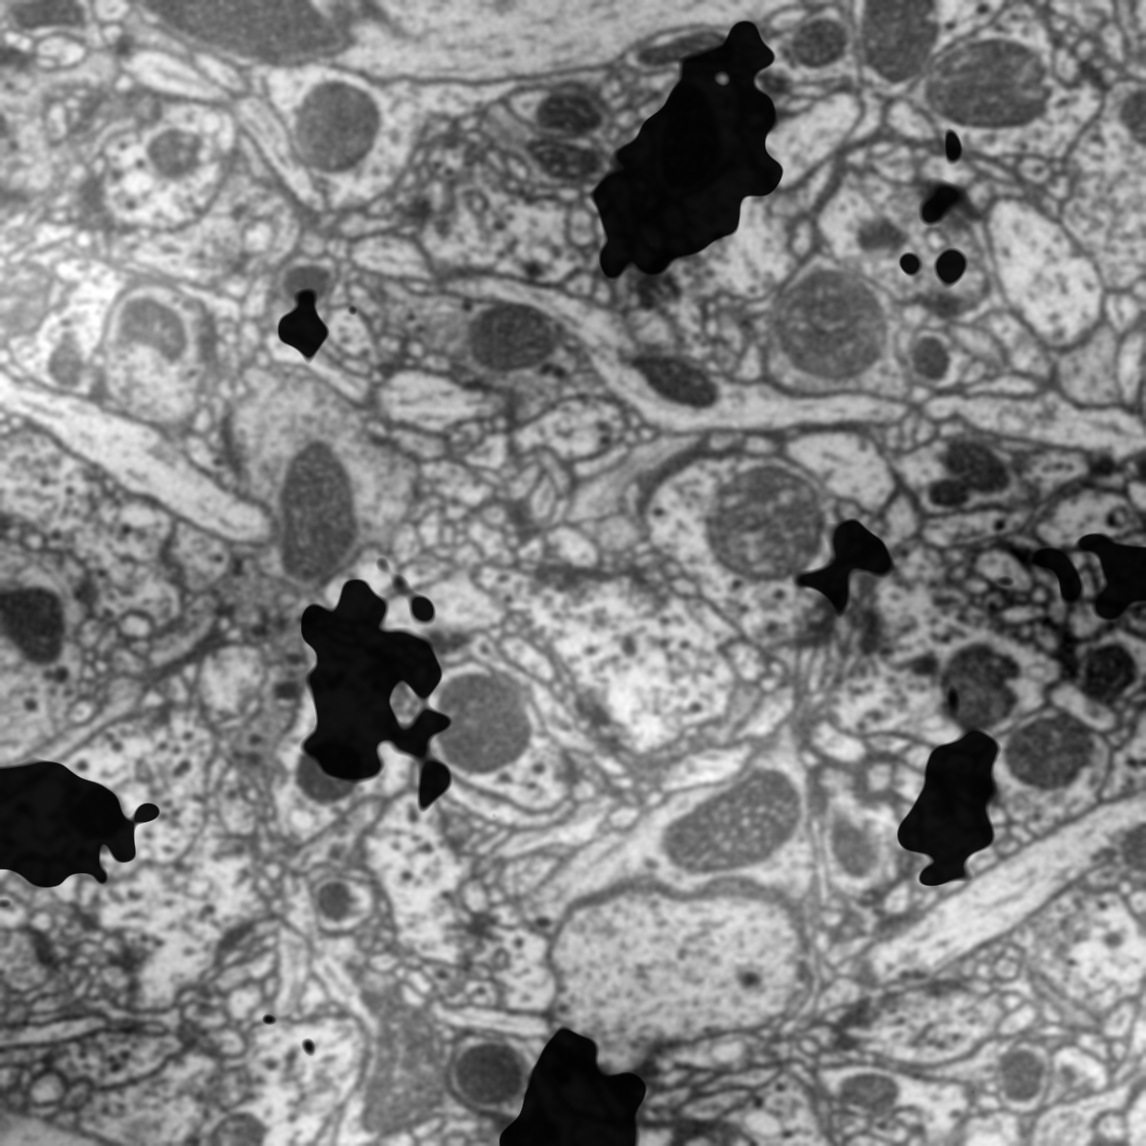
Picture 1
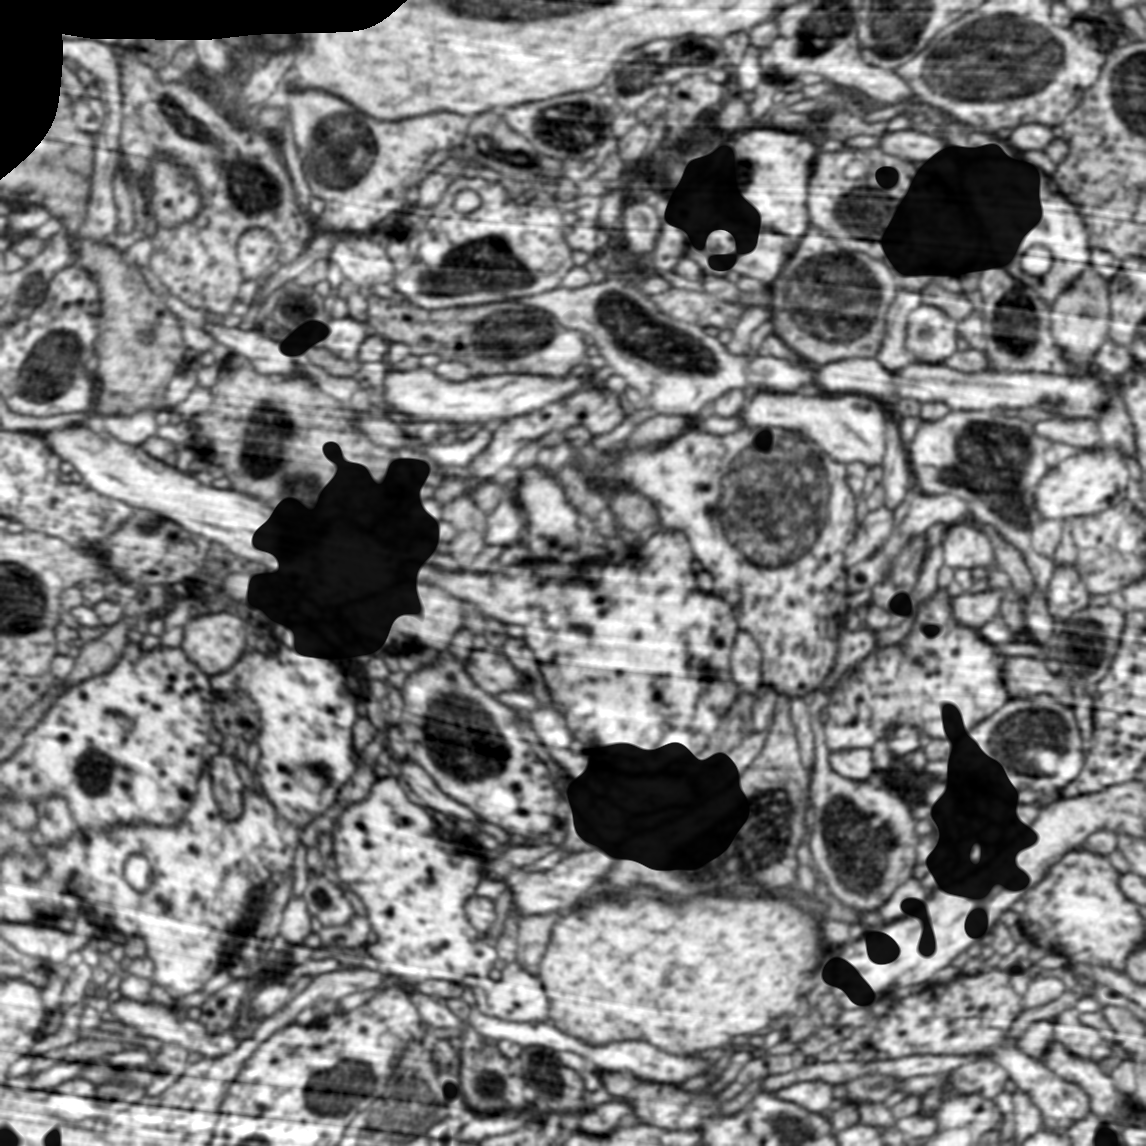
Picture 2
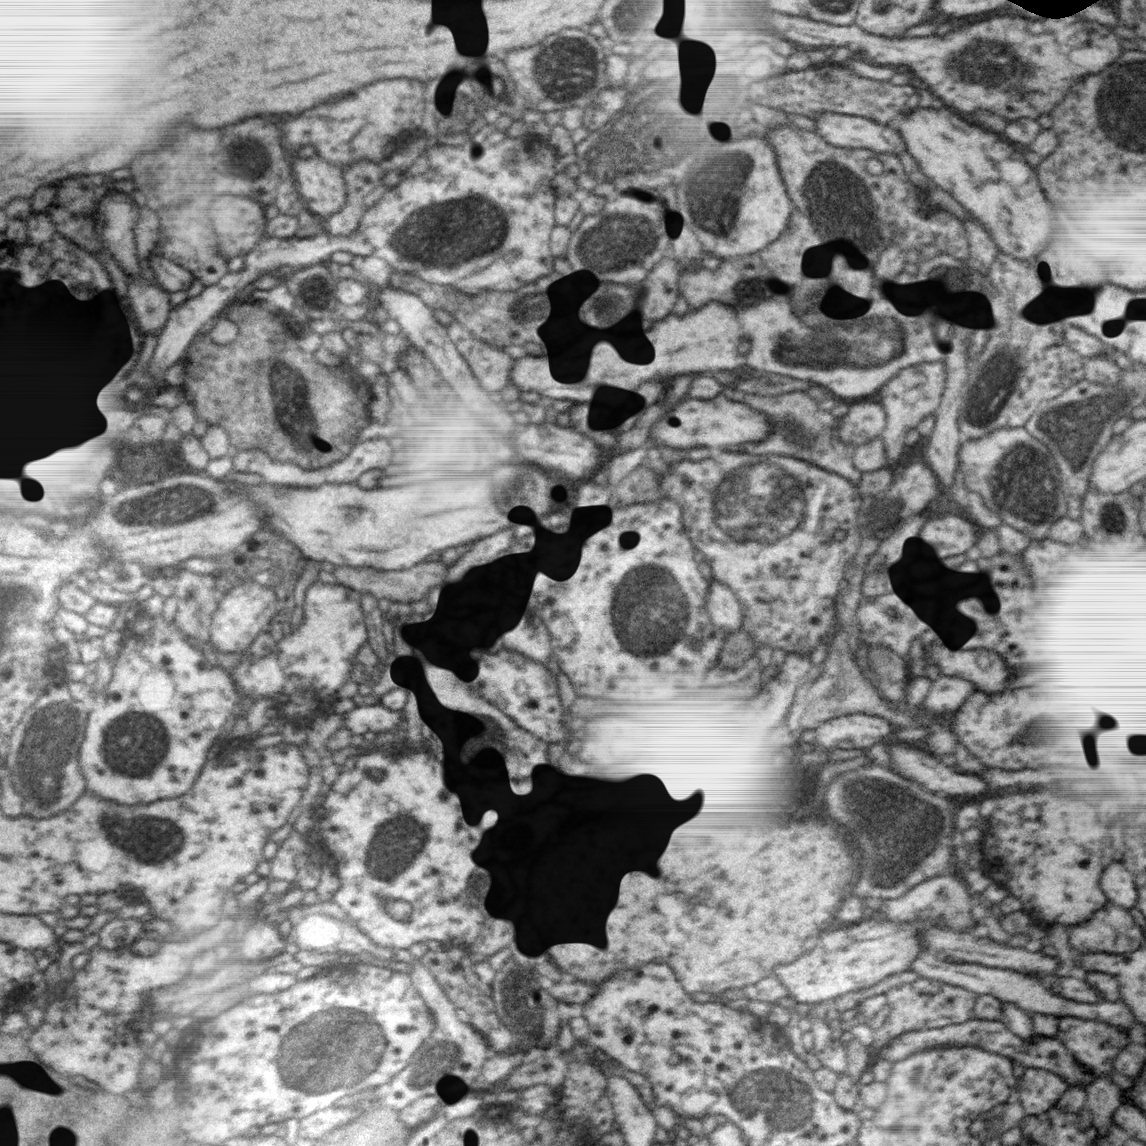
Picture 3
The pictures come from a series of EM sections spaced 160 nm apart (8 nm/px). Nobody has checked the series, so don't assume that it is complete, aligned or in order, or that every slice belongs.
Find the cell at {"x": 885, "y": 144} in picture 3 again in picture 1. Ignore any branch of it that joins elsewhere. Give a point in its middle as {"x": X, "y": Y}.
{"x": 944, "y": 168}

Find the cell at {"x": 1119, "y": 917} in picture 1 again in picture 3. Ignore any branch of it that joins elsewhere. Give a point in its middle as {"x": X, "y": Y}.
{"x": 1048, "y": 849}

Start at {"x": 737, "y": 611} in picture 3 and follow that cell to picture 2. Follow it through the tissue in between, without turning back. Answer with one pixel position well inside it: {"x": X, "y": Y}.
{"x": 746, "y": 660}

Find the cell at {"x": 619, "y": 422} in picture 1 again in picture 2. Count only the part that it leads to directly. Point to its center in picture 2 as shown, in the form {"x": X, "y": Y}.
{"x": 598, "y": 409}

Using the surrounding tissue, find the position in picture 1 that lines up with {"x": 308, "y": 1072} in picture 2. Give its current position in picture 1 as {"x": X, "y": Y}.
{"x": 296, "y": 1052}

